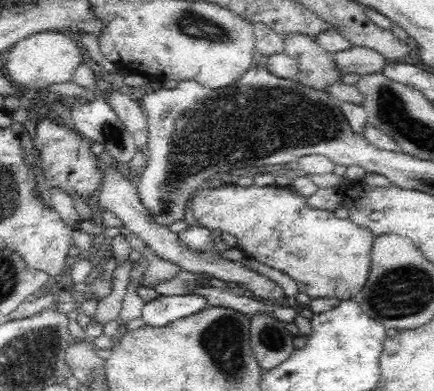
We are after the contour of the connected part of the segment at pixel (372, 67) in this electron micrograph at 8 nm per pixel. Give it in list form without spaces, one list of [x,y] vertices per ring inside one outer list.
[[[352,45],[349,49],[343,49],[331,56],[335,60],[337,70],[342,74],[357,73],[357,75],[366,76],[381,72],[386,64],[386,59],[381,54],[361,46]]]

